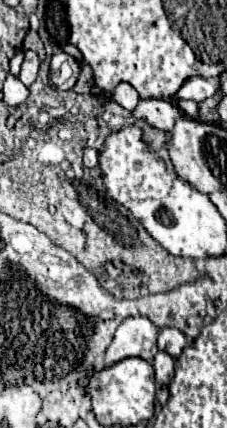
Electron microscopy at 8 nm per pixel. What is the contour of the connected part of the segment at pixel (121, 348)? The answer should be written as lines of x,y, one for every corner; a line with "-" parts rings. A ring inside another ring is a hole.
146,316
126,318
114,332
114,340
106,350
104,364
112,366
114,362
128,356
138,356
152,362
154,354
158,352
158,346
156,346
158,332
160,330

